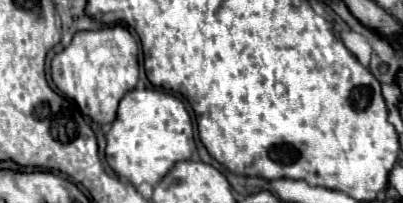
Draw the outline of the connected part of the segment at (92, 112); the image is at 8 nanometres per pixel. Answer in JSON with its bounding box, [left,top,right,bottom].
[52,25,140,123]

